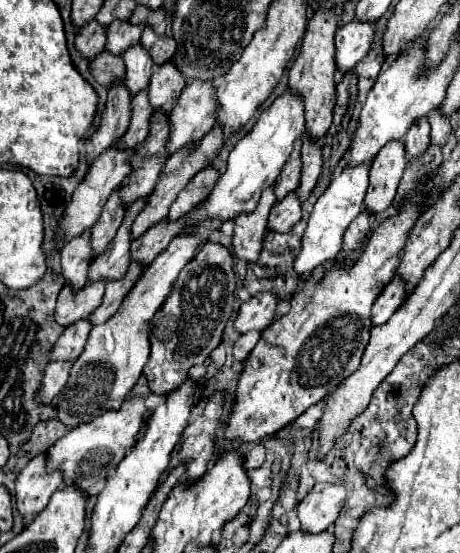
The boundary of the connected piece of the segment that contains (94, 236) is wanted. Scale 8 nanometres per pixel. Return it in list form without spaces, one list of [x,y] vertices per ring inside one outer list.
[[[113,192],[109,196],[109,200],[103,206],[103,212],[99,216],[99,220],[91,226],[91,250],[93,250],[93,258],[101,256],[107,248],[107,244],[113,240],[117,228],[121,226],[125,208],[121,204],[121,198],[117,196],[117,192]]]

